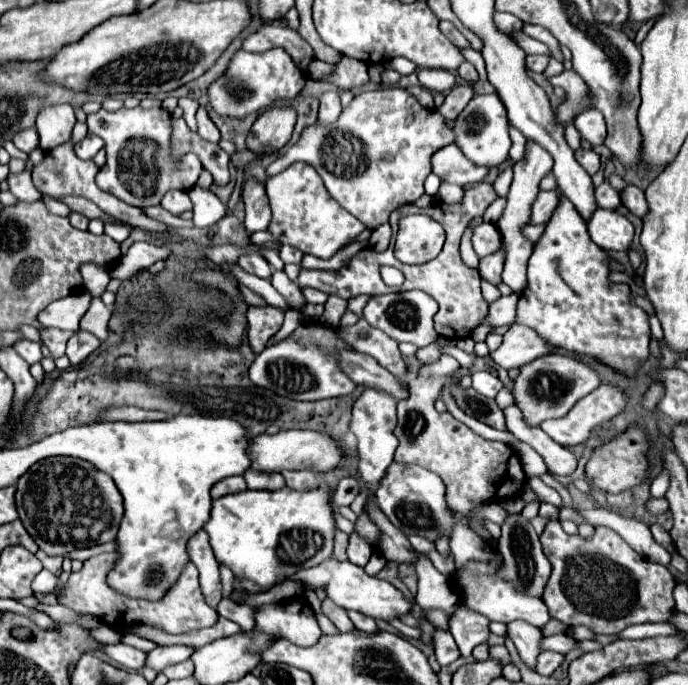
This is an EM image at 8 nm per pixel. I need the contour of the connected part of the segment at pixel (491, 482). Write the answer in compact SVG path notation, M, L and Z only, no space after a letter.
M443 355L437 363L427 369L419 369L417 375L409 381L409 397L401 399L397 405L397 427L395 435L399 439L399 447L395 451L395 461L421 465L433 473L437 473L447 489L447 505L453 511L469 515L471 509L485 501L497 501L499 497L513 497L525 483L523 467L509 449L509 445L499 441L487 441L457 421L451 413L435 411L435 401L439 399L439 391L449 375L459 369L457 359L451 355Z

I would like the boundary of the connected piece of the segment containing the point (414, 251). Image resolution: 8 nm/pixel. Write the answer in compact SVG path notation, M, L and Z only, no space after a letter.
M407 215L399 221L399 233L397 243L403 241L403 255L399 255L397 247L397 259L401 263L427 263L435 259L445 243L445 231L443 227L425 215Z

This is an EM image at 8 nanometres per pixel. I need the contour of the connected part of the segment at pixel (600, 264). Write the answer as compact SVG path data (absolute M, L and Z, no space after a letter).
M561 195L557 209L553 211L541 239L535 243L533 255L529 259L527 267L527 287L519 295L517 305L517 323L533 327L541 337L549 339L555 347L575 351L581 355L593 355L607 365L619 369L619 371L633 371L641 361L649 355L649 321L647 313L635 305L629 303L629 285L627 283L611 283L607 279L609 267L607 267L609 255L597 247L589 233L587 223L581 219L573 203Z

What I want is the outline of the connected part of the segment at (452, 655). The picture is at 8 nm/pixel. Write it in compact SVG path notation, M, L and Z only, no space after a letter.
M435 631L431 635L431 645L435 649L435 657L441 667L453 663L459 657L459 649L457 649L449 631Z

